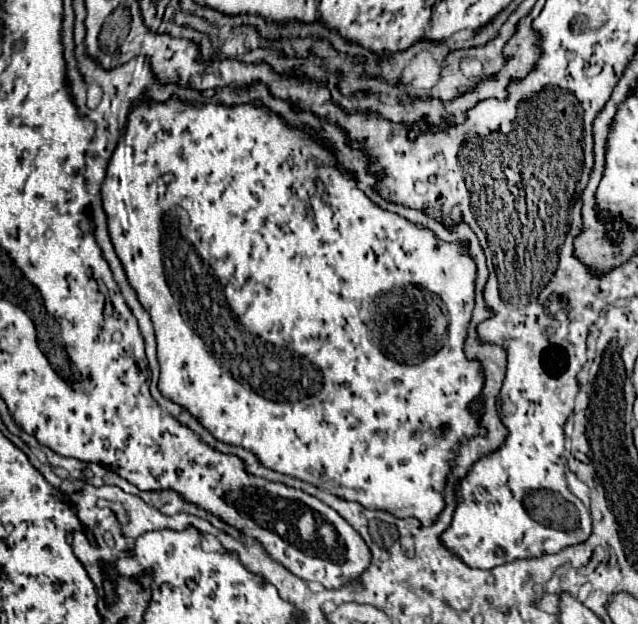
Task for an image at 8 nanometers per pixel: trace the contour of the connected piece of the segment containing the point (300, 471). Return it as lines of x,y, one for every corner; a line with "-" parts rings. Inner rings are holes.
170,99
168,103
152,103
146,105
144,101
138,103
134,107
134,111
130,111
130,119
126,123
126,133
122,137
122,143
118,143
108,171
106,171
106,179
102,183
102,199
104,199
104,211
108,215
108,231
110,231
110,239
114,243
114,249
122,261
124,273
126,277
130,275
130,287
136,291
142,307
150,313
152,323
154,323
154,333
156,333
156,341
158,341
158,361
160,361
160,381
158,381
158,389
164,397
182,403
182,407
186,407
194,417
198,417
198,421
220,441
228,443
228,445
242,445
250,451
254,451
258,455
258,459
262,459
262,463
274,471
282,471
286,475
292,475
296,479
314,483
316,487
322,487
338,497
350,499
350,501
358,501
364,507
370,509
386,509
398,517
418,517
424,525
426,523
434,523
438,511
442,511
444,507
444,499
442,499
442,487
446,481
446,475
450,471
452,459
454,459
454,447
468,439
474,433
484,433
484,429
478,425
478,413
468,411
468,403
472,399
476,399
482,391
482,373
480,373
480,365
476,361
466,361
464,351
462,351
462,343
466,337
466,327
472,315
472,307
474,307
474,279
476,279
476,265
474,261
464,253
460,243
444,243
440,239
436,239
428,229
418,227
408,223
404,217
398,217
390,211
382,211
378,209
374,203
357,187
354,179
350,179
342,173
337,167
337,156
330,153
323,143
318,143
314,137
316,131
305,133
300,130
292,129
282,123
282,118
274,113
268,113
266,109
256,109
252,105
236,105
236,107
224,107
224,105
202,105
202,107
192,107
192,105
184,105
178,99
-
448,423
450,431
442,433
440,425

